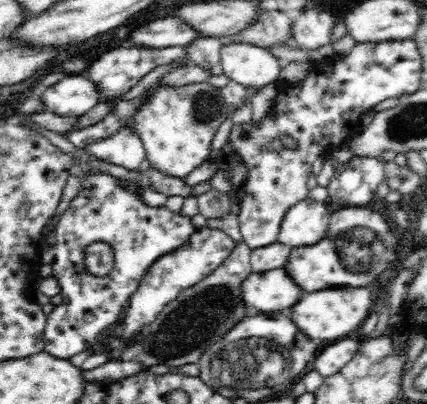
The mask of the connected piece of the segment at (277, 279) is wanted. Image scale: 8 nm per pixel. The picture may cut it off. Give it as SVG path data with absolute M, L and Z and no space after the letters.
M284 268L262 273L250 272L241 283L241 298L251 312L268 313L291 308L300 299L300 288Z

